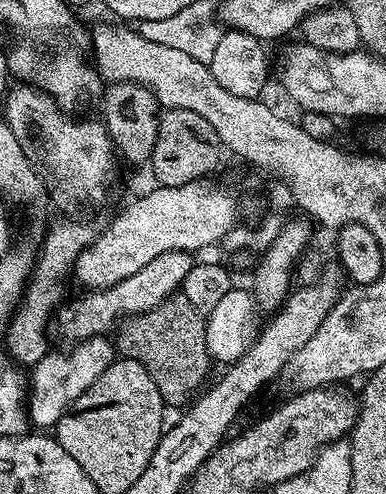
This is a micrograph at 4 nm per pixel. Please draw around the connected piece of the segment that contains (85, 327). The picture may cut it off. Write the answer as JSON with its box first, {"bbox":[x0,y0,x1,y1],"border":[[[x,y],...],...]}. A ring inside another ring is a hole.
{"bbox":[57,252,194,341],"border":[[[190,252],[161,253],[147,265],[143,265],[139,272],[117,282],[115,286],[111,286],[107,290],[86,292],[85,296],[74,304],[66,302],[57,313],[62,335],[69,339],[68,341],[80,341],[93,336],[110,334],[118,321],[150,311],[174,294],[180,288],[183,278],[187,277],[187,273],[193,268],[194,262],[194,256]]]}

